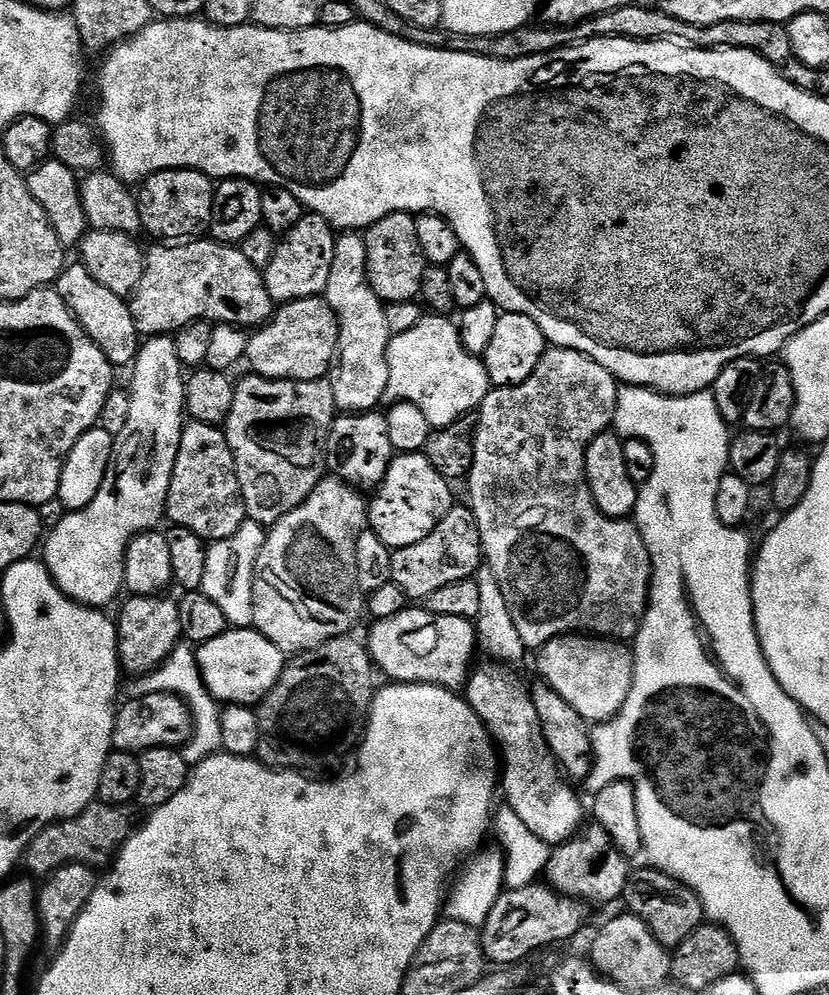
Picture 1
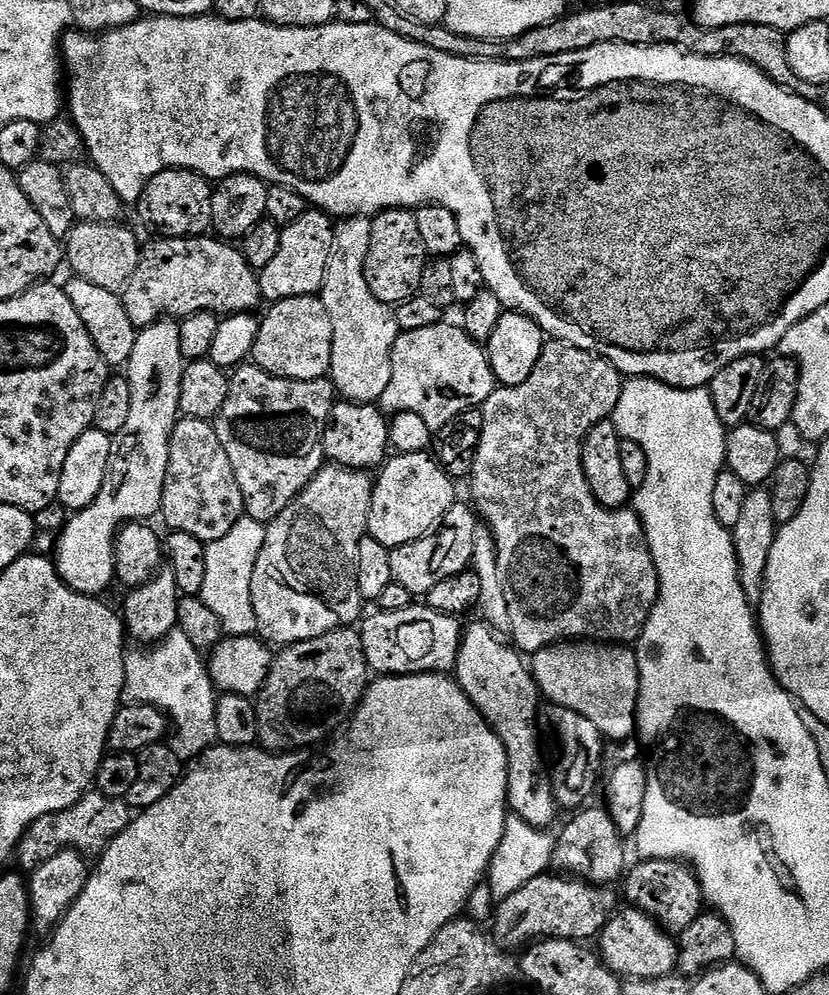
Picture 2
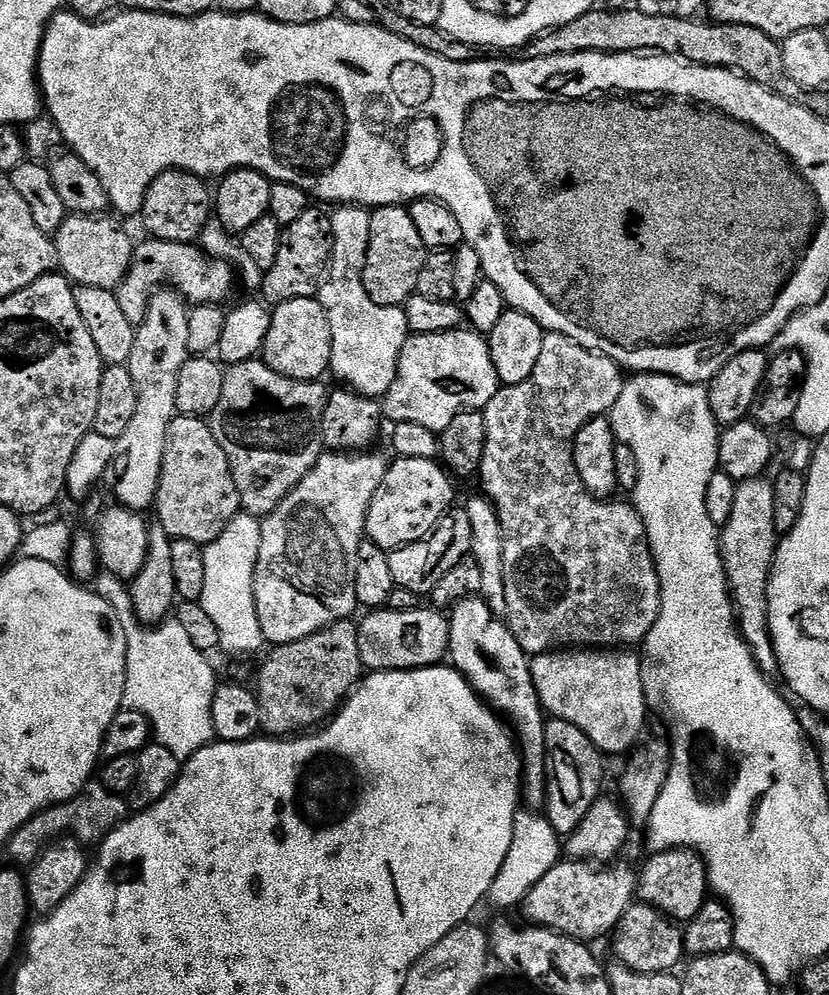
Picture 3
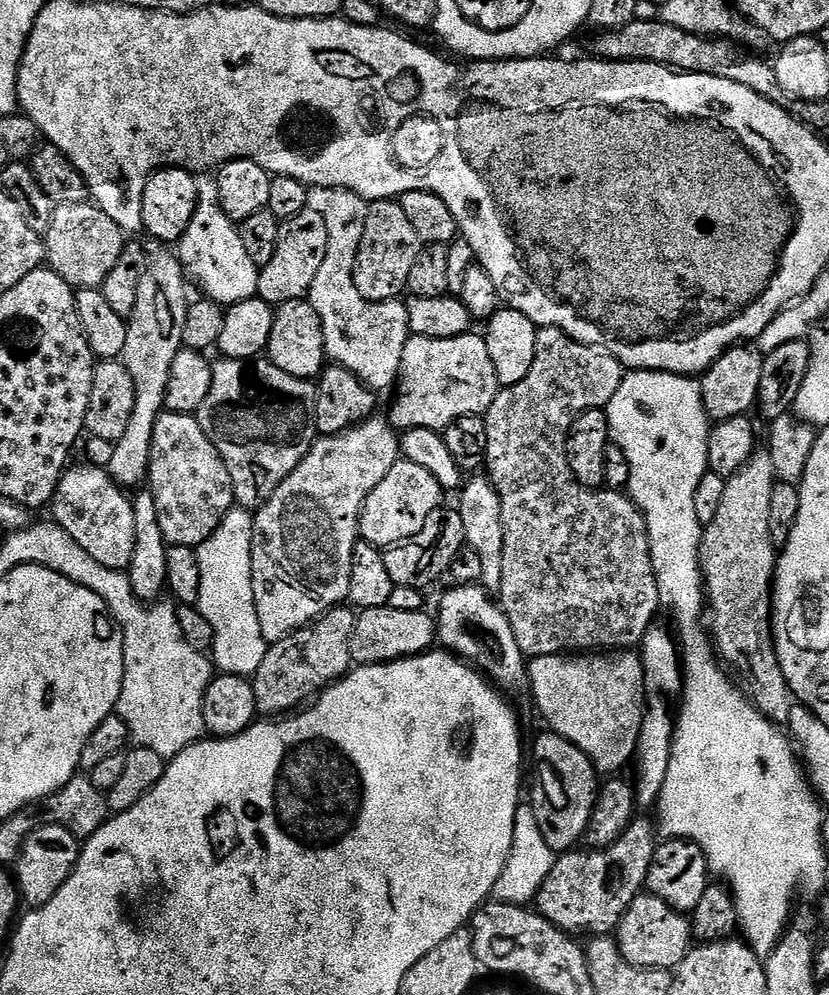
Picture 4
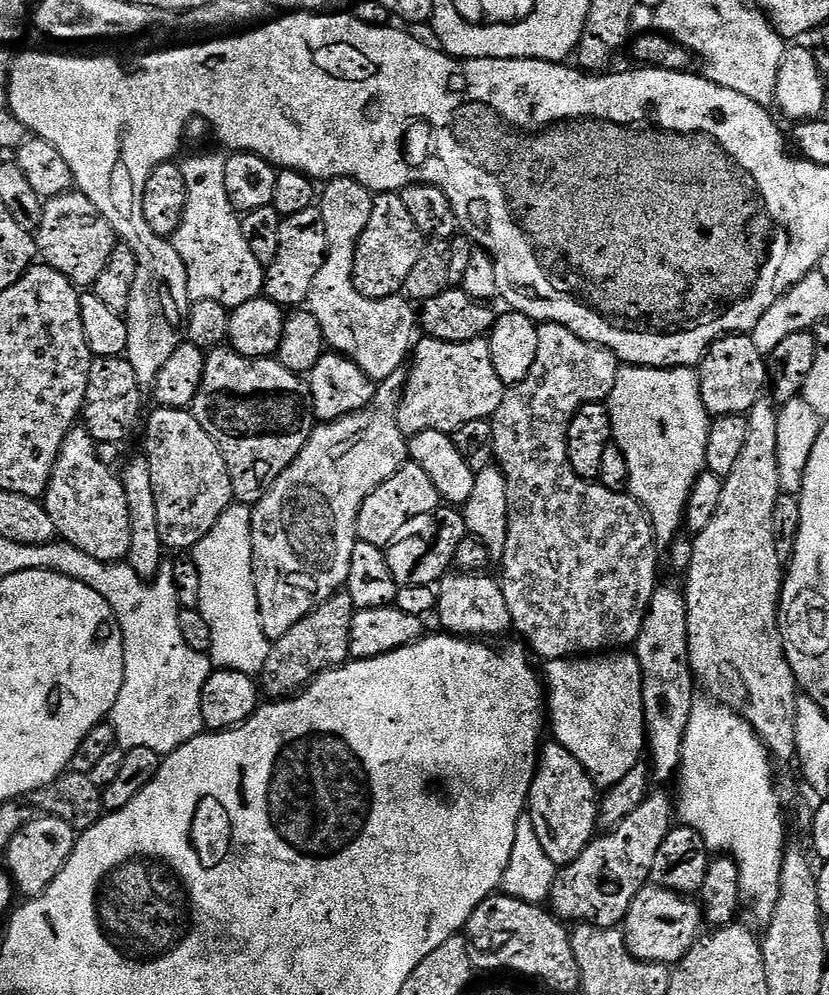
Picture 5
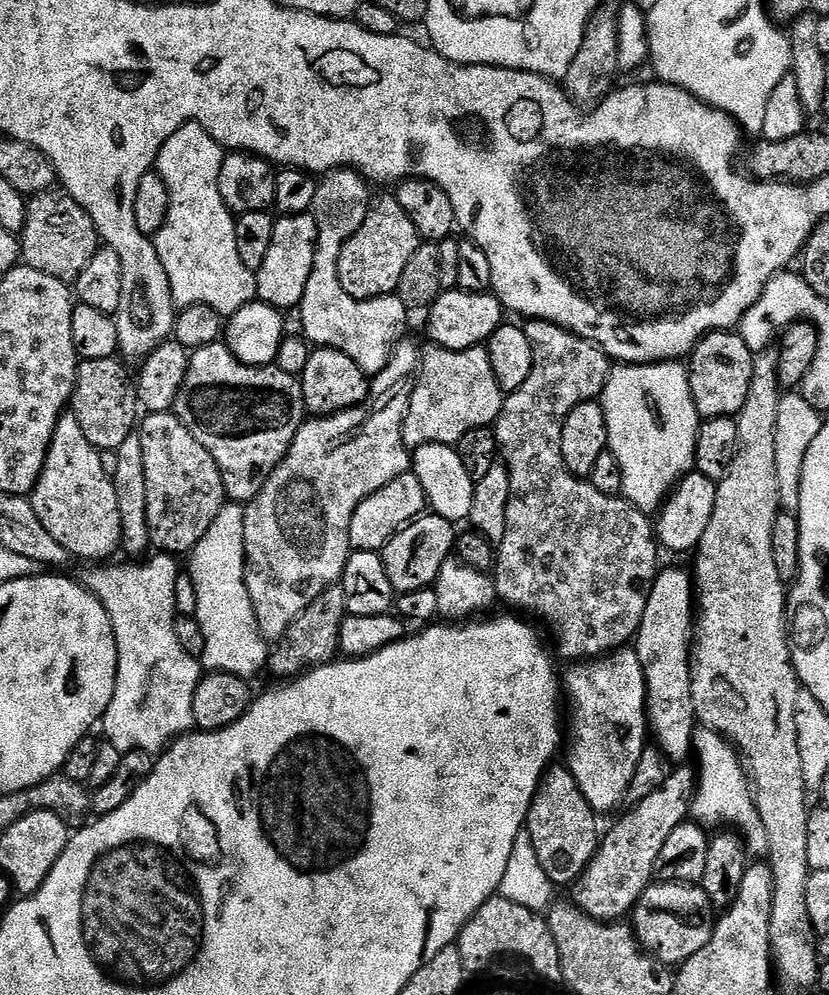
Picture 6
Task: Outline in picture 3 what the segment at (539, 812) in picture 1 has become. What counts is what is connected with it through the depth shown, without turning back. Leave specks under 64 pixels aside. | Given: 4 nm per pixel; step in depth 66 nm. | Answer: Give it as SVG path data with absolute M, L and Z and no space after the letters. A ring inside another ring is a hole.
M480 596L466 598L450 609L448 629L450 642L447 659L451 667L462 673L476 695L510 725L522 757L523 799L529 800L533 809L543 809L548 786L546 713L534 686L528 653L522 650L522 646L518 646L518 638L514 638L507 623L494 615Z

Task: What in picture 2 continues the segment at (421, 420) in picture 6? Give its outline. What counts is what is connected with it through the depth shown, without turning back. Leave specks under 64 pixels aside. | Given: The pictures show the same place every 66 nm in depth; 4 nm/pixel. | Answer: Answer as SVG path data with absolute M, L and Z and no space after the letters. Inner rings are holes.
M439 322L430 326L423 326L420 330L401 331L394 342L392 351L392 365L390 366L390 386L378 401L381 412L394 417L400 412L418 414L433 430L447 429L451 420L459 418L463 412L471 408L479 409L490 398L490 394L498 387L496 375L488 361L488 353L479 343L464 333L463 327L446 322Z

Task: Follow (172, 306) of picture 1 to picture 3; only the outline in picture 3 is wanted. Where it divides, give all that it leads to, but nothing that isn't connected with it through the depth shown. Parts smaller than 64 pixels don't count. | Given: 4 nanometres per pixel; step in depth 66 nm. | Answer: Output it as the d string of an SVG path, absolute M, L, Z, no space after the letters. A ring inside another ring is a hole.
M144 238L137 243L133 250L133 258L129 264L128 273L115 288L118 303L130 322L139 326L144 320L148 303L152 301L152 293L163 289L167 280L173 280L175 291L184 294L189 305L218 304L223 305L224 299L232 292L232 287L238 284L238 276L231 264L220 260L217 256L209 256L199 246L189 247L178 242L153 240ZM189 251L189 252L188 252ZM188 280L188 284L187 284ZM188 288L188 296L187 290Z

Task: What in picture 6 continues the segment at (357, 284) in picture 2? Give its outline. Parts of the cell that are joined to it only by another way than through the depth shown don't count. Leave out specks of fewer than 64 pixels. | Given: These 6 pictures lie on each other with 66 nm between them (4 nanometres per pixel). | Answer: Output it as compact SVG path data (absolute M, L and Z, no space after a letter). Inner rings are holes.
M333 170L317 183L311 210L318 222L314 270L310 274L310 282L306 282L306 294L298 315L304 327L303 339L309 345L342 350L342 354L350 354L350 358L358 362L365 374L375 378L390 362L396 345L405 339L410 310L395 294L380 296L376 300L355 300L342 290L342 282L338 278L340 251L348 239L358 234L358 226L366 222L368 207L374 199L371 190L369 181L355 170Z

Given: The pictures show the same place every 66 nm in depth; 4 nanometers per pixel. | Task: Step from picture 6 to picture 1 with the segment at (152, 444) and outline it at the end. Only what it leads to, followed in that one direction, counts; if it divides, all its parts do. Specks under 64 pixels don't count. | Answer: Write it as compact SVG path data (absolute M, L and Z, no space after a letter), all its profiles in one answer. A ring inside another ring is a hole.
M185 423L178 446L178 458L174 462L174 474L170 478L168 491L167 519L177 528L193 531L205 542L225 540L238 534L240 527L248 519L244 505L244 495L240 489L240 479L236 473L236 459L223 431L214 424Z

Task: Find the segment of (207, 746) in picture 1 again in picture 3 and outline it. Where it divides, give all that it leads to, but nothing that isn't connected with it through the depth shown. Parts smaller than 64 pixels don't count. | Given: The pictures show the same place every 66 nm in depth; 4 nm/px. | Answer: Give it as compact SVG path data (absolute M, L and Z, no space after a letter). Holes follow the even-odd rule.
M101 571L94 580L94 591L118 614L118 622L126 630L126 686L124 708L142 714L148 719L155 743L166 746L183 762L198 750L213 743L216 736L211 718L211 702L215 696L218 679L205 653L190 642L190 637L174 618L163 624L145 626L134 614L130 602L129 585L114 574Z

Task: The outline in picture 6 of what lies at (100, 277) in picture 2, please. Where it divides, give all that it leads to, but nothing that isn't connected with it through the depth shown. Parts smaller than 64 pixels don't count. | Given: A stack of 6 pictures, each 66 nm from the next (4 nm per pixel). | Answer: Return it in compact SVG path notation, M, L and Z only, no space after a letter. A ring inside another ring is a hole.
M40 193L29 199L26 226L20 233L21 257L29 268L72 284L100 247L93 219L75 199L65 193Z

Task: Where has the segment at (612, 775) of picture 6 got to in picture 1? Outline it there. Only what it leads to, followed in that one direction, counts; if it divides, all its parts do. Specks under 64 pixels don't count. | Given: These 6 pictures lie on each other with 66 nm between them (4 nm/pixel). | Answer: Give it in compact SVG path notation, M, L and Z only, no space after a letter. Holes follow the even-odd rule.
M587 634L555 636L535 653L539 679L550 685L582 718L589 722L608 722L617 716L630 694L633 653L623 643Z

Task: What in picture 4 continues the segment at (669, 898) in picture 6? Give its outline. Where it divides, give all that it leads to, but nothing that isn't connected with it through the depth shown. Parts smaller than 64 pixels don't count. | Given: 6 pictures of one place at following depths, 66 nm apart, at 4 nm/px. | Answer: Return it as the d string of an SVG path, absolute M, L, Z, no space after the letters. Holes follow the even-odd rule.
M641 894L630 902L620 927L614 933L622 958L630 966L676 970L694 947L692 925L687 915L675 912L662 898Z

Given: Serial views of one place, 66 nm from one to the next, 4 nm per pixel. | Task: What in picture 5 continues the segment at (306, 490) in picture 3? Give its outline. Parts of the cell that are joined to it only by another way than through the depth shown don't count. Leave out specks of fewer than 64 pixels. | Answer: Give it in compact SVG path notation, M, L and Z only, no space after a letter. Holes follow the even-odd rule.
M403 371L390 374L390 378L379 381L376 396L368 407L363 408L360 412L352 412L349 416L343 416L340 420L324 422L313 427L312 437L306 442L302 454L298 454L298 458L292 460L289 468L272 483L272 489L252 508L252 573L258 598L258 610L262 618L262 630L268 635L269 640L273 642L280 640L282 634L286 634L286 630L290 630L290 626L302 622L302 618L306 618L306 614L314 611L323 600L335 596L347 585L350 558L354 554L354 546L358 543L356 523L362 502L366 502L368 495L378 486L382 486L382 482L386 482L386 478L390 478L409 459L408 440L402 434L402 430L398 430L398 406L400 405L400 395L404 393L405 379Z

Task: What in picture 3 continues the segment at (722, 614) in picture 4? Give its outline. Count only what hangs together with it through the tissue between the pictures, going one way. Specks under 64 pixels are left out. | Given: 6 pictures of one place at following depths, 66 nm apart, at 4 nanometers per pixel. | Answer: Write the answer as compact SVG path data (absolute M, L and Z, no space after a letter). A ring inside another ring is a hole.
M772 480L743 481L736 489L734 510L720 532L720 557L724 559L724 573L728 575L728 591L736 606L740 635L752 649L756 665L765 674L775 673L778 668L772 634L768 631L768 579L772 577L777 543Z

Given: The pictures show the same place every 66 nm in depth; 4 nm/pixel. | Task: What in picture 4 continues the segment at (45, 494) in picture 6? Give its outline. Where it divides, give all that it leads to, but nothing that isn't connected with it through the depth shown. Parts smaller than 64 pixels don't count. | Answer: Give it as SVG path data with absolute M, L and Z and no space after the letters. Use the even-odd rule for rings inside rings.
M89 462L75 464L73 463L65 471L64 477L60 479L60 485L50 505L51 519L60 524L62 530L66 530L66 534L70 534L70 538L74 538L74 542L78 542L78 546L82 546L82 550L86 550L86 554L90 554L90 558L102 562L102 566L110 566L110 570L123 572L130 566L136 546L134 506L129 493L119 484L115 484L103 467Z

